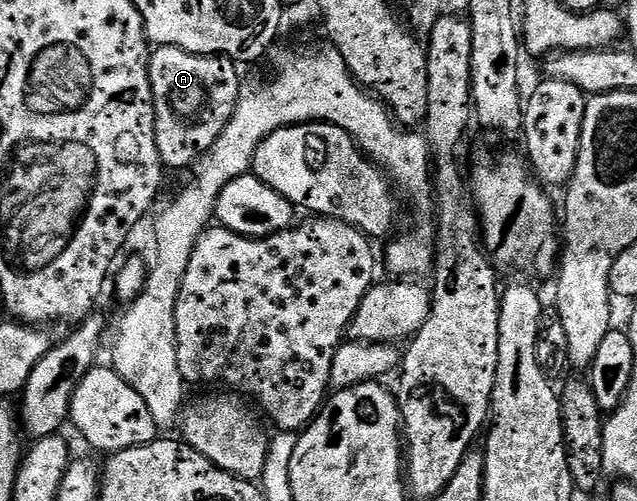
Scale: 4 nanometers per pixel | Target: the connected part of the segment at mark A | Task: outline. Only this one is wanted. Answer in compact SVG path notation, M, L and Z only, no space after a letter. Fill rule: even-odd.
M173 46L151 51L148 71L156 109L156 143L169 171L195 163L222 136L240 99L242 77L236 69L237 63L227 56L191 54Z

